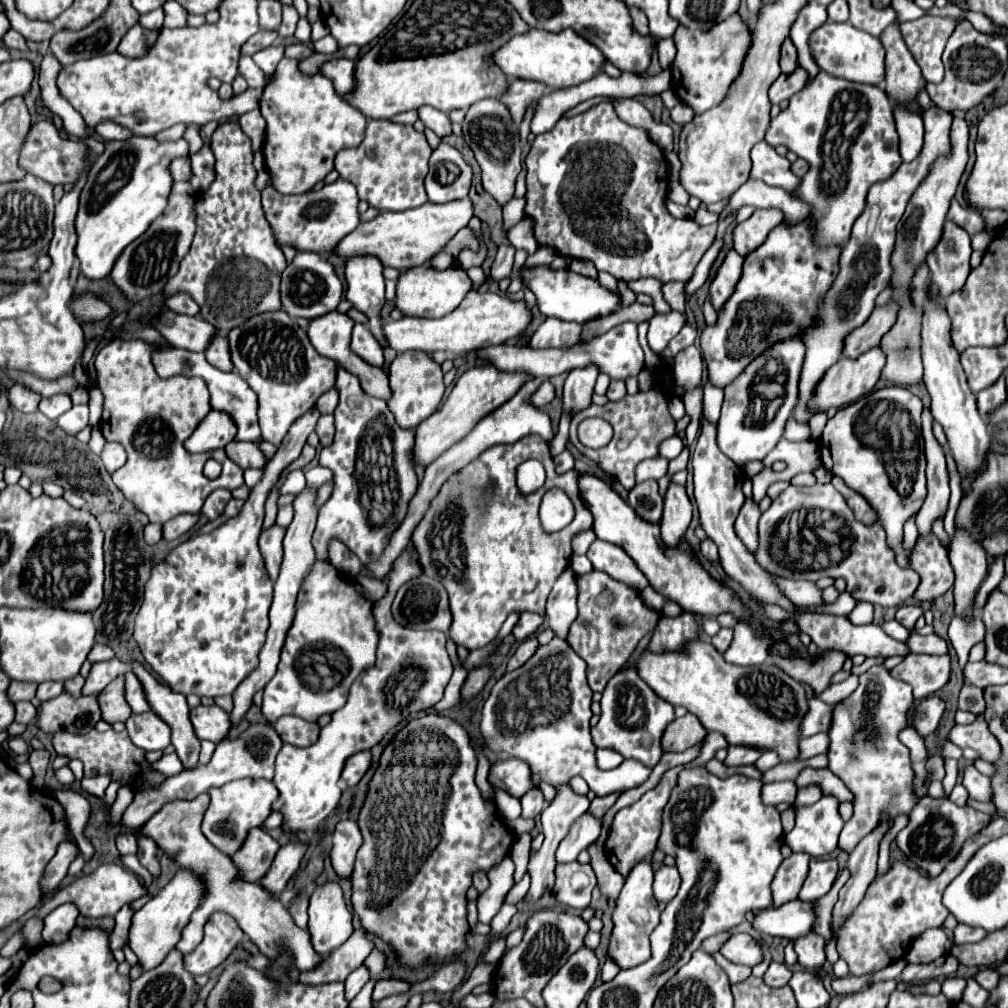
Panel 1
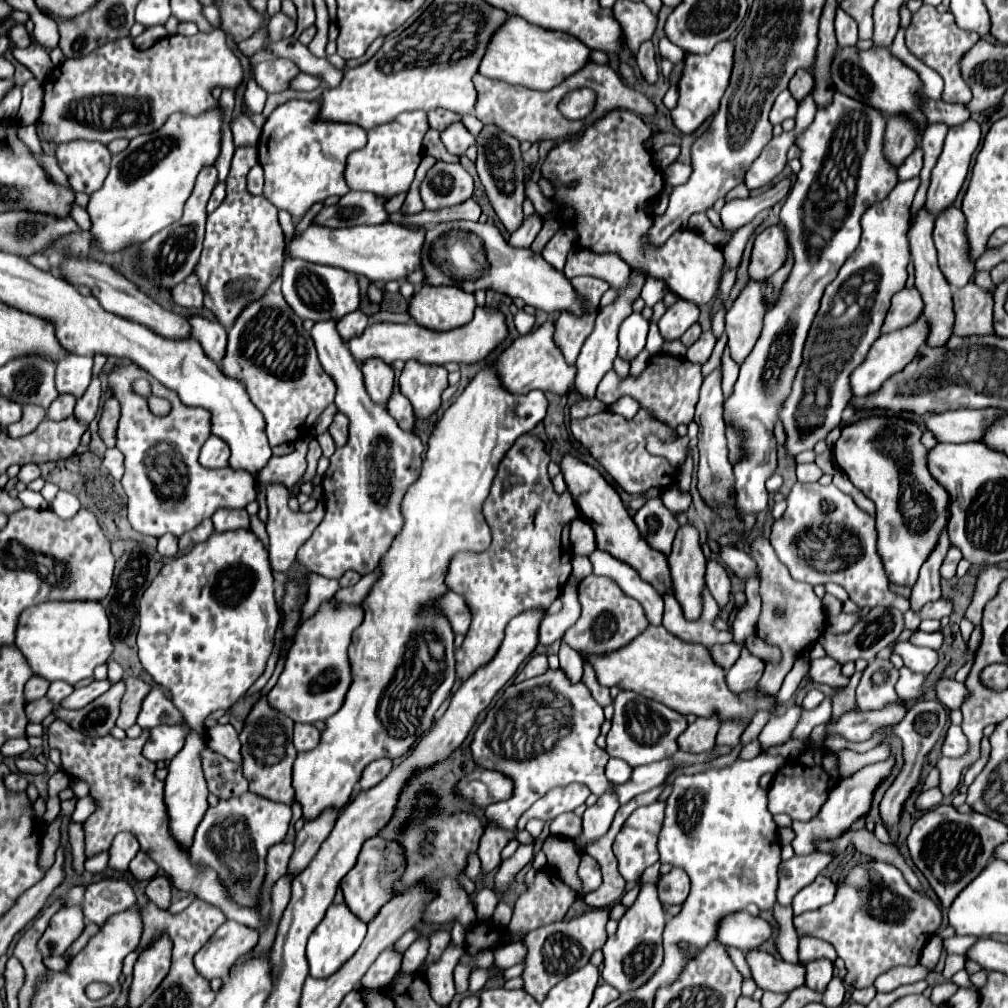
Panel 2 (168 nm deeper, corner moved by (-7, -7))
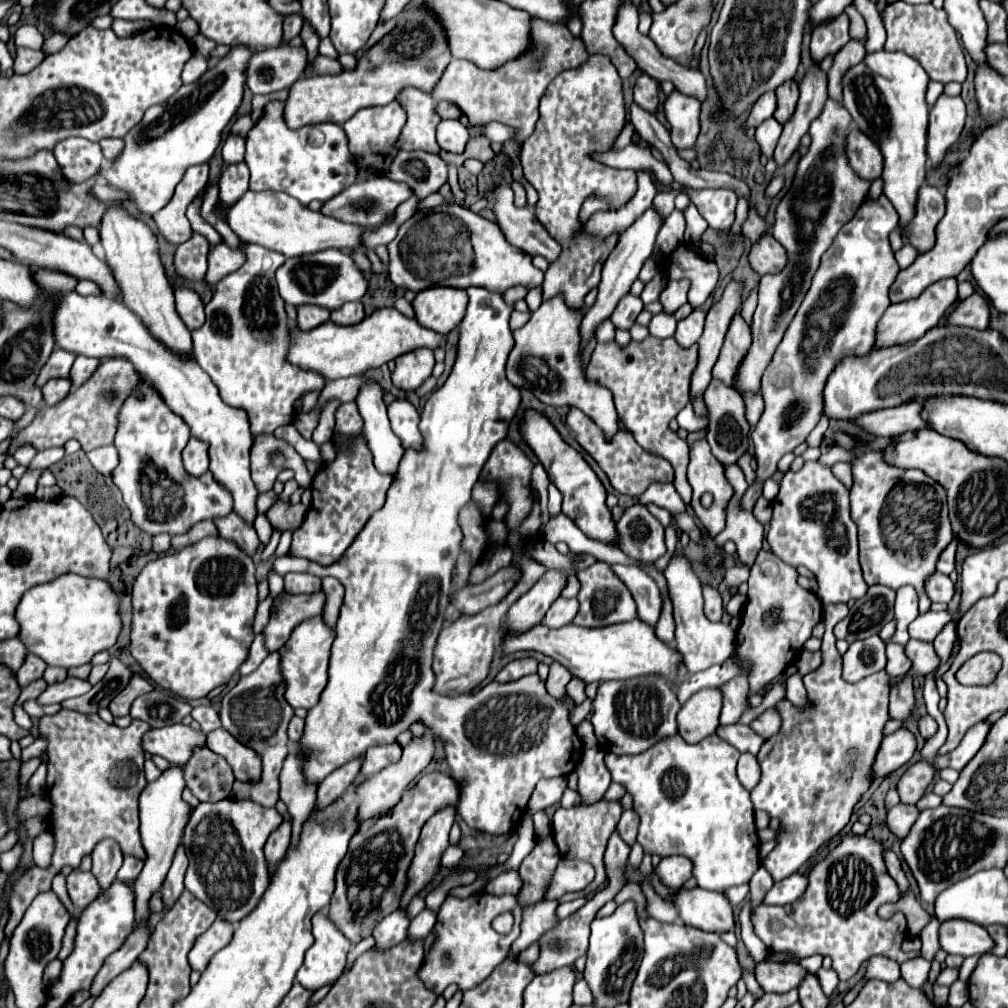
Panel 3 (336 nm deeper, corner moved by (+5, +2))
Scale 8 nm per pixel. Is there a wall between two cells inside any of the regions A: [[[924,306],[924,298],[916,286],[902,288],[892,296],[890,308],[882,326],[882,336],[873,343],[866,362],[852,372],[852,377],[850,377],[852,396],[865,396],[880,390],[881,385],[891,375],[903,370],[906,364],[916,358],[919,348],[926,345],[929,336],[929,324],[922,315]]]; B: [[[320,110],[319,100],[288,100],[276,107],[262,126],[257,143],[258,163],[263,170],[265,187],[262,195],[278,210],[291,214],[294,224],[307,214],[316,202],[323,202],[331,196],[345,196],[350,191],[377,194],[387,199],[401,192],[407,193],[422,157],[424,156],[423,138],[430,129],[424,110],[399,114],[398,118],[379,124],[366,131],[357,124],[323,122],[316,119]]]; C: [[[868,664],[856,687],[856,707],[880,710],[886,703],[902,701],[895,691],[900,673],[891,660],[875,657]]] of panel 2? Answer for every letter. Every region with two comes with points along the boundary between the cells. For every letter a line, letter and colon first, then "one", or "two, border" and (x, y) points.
A: two, border (922, 315), (903, 327), (882, 334)
B: two, border (367, 131), (364, 145), (354, 150), (346, 158), (344, 177), (350, 190)
C: one

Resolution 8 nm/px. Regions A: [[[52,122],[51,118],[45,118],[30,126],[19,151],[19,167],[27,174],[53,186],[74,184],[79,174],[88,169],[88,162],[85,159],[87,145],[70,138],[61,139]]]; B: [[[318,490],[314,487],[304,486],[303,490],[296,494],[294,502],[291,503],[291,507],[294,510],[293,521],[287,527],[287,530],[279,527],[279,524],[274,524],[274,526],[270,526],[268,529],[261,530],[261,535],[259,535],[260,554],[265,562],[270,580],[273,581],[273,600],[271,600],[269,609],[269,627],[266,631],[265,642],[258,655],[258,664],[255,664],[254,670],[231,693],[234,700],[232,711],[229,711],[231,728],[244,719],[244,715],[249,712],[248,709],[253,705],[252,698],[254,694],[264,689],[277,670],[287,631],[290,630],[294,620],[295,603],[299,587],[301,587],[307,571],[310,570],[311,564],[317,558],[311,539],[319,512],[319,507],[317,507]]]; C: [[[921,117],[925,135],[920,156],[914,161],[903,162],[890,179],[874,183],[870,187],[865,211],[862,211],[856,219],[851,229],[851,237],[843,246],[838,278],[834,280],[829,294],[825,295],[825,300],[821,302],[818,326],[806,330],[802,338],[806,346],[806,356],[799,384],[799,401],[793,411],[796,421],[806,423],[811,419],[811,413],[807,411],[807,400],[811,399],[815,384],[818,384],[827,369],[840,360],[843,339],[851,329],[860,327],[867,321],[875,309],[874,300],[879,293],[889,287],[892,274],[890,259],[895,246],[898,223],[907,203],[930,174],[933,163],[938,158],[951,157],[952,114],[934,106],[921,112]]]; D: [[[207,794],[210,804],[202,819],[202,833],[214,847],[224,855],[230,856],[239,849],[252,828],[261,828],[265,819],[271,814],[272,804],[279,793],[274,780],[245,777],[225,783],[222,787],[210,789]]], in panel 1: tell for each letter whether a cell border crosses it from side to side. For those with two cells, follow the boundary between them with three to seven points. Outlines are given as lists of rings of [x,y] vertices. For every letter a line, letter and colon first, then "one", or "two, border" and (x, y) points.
A: one
B: two, border (286, 530), (282, 540), (282, 560), (274, 582)
C: one
D: one

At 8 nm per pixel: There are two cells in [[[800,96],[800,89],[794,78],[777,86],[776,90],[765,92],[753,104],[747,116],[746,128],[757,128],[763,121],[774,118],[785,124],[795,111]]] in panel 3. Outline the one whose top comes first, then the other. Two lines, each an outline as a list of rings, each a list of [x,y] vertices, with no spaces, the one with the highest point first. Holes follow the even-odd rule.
[[[794,78],[788,79],[784,84],[777,86],[777,109],[773,118],[779,123],[785,124],[795,111],[800,96],[800,89]]]
[[[775,90],[765,92],[759,97],[758,101],[753,104],[753,108],[747,116],[746,128],[757,128],[763,121],[773,118],[777,109],[777,97]]]

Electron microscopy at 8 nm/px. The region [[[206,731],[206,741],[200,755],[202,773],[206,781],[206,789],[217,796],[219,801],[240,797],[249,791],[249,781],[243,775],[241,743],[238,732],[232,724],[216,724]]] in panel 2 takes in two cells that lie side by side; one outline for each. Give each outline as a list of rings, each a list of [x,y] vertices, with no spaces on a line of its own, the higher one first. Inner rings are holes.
[[[216,724],[206,731],[205,744],[210,750],[218,752],[232,762],[243,763],[241,755],[241,743],[238,738],[238,732],[232,724]]]
[[[204,745],[200,755],[206,789],[219,801],[240,797],[249,791],[249,781],[243,775],[242,763],[232,762]]]

